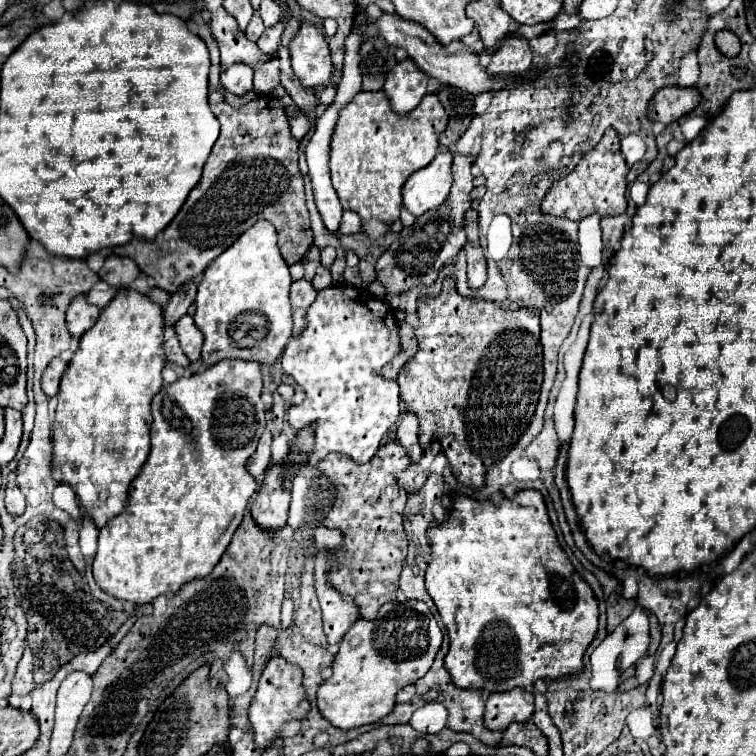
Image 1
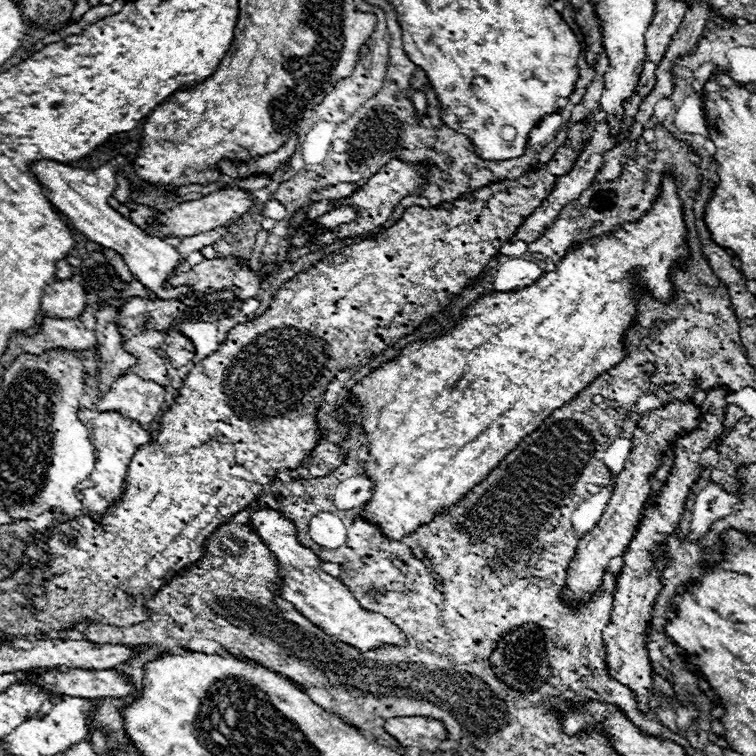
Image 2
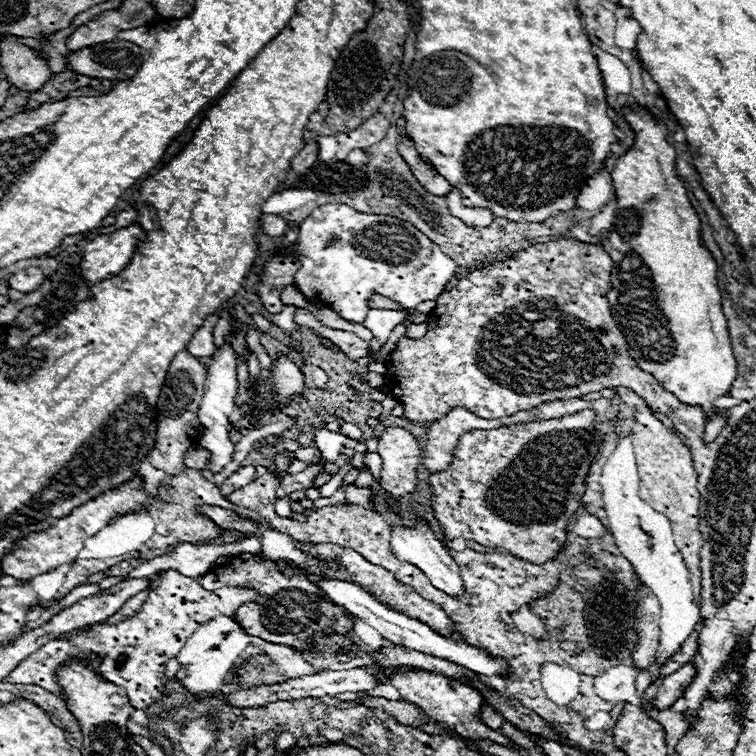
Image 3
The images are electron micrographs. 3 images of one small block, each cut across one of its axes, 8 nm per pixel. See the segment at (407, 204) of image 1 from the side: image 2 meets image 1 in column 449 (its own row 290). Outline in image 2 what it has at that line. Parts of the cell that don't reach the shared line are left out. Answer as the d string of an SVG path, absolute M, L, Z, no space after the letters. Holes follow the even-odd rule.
M118 156L118 158L110 160L106 166L88 172L82 168L42 160L42 162L36 162L32 166L32 170L42 184L42 192L46 194L46 198L52 200L52 204L68 216L70 224L74 224L76 230L80 230L88 240L92 240L104 248L112 248L118 254L122 254L130 272L136 276L136 280L142 282L148 290L152 290L158 298L162 298L162 300L172 300L172 298L186 300L192 294L192 288L188 288L188 286L166 288L168 278L172 278L174 268L180 264L178 250L174 246L166 244L166 240L162 240L162 238L148 236L148 232L144 232L142 228L138 228L136 224L126 220L122 214L112 210L106 202L106 194L112 194L116 188L114 172L118 166L122 166L126 162L128 162L126 158Z

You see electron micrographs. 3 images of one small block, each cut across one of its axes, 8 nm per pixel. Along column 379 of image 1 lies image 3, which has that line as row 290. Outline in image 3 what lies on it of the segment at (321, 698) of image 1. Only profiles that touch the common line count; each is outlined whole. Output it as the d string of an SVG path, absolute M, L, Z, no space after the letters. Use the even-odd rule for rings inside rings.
M626 108L624 116L636 132L636 140L634 146L616 160L612 170L618 218L610 230L612 250L608 250L608 254L616 266L612 266L612 290L608 292L608 304L618 328L628 340L630 356L644 372L652 372L660 386L672 392L680 402L688 406L700 406L704 410L708 422L702 438L704 442L712 442L726 424L726 416L718 412L714 400L728 396L732 382L738 376L728 322L722 312L718 264L700 238L700 218L690 204L684 182L676 176L676 150L666 142L666 126L654 120L644 108Z

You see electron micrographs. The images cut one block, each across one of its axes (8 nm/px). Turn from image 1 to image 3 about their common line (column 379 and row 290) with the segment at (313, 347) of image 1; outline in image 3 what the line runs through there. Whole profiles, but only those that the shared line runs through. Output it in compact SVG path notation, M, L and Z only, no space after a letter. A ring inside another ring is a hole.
M324 204L300 224L296 256L302 264L302 268L296 272L296 288L312 302L332 308L340 318L354 324L364 322L370 310L368 300L372 294L390 298L402 308L416 308L420 302L436 300L440 294L444 294L458 270L456 262L446 256L438 244L428 240L428 236L424 236L416 226L394 216L356 212L346 204ZM332 238L336 238L334 244L330 244Z

